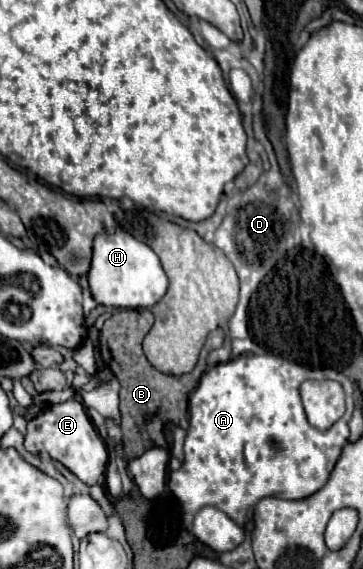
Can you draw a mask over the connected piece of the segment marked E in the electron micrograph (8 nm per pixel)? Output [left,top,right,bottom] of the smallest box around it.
[26,399,108,485]

